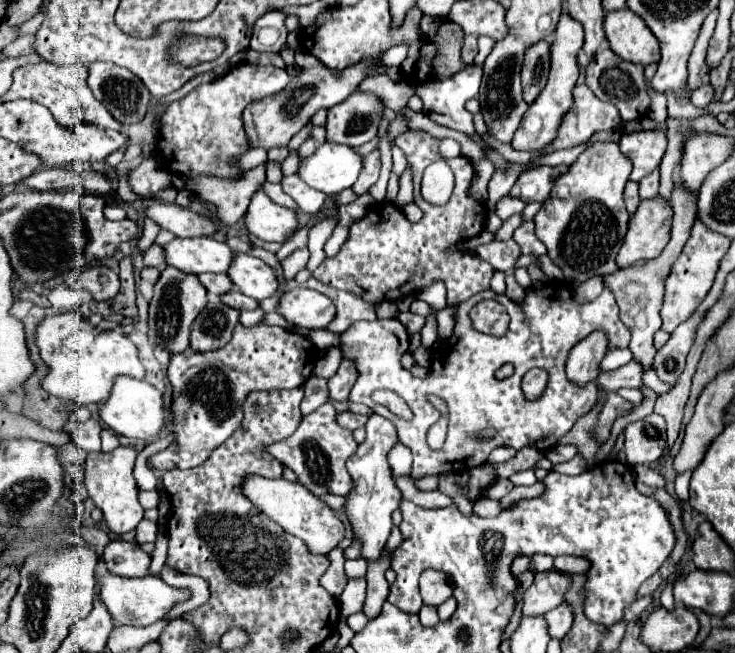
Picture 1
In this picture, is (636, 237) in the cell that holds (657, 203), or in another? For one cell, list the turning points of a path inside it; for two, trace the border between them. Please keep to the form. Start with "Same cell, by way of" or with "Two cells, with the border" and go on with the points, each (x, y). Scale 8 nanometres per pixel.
Same cell, by way of (648, 231)

